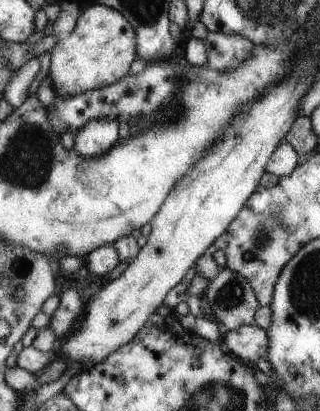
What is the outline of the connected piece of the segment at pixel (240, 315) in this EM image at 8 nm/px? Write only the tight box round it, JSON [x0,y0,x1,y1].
[200,268,259,330]

